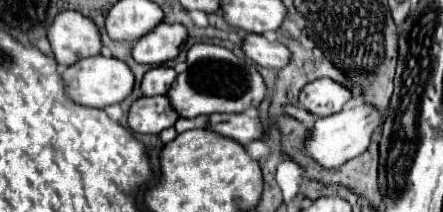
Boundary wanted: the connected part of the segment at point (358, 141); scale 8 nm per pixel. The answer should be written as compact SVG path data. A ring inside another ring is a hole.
M356 95L344 105L340 112L317 120L315 128L309 130L309 136L305 140L305 156L315 160L323 168L339 168L351 158L357 158L359 154L367 150L371 142L371 134L375 132L379 124L381 124L381 114L377 112L377 108L369 106L363 96Z

